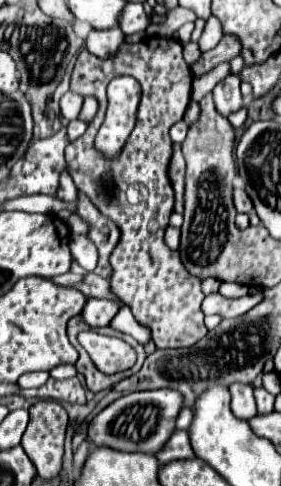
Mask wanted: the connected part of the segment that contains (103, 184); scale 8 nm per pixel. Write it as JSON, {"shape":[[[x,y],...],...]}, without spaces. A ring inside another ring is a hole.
{"shape":[[[148,36],[138,44],[124,44],[120,54],[108,60],[82,50],[72,72],[70,88],[84,96],[94,96],[100,102],[100,110],[88,124],[86,134],[66,146],[66,166],[76,188],[84,192],[102,214],[120,226],[122,238],[110,258],[110,288],[118,300],[132,308],[134,318],[150,328],[152,340],[158,348],[192,346],[208,334],[204,312],[200,308],[204,292],[200,290],[200,278],[192,276],[180,262],[180,254],[170,250],[164,242],[164,230],[174,212],[174,190],[168,176],[172,160],[172,140],[168,130],[174,122],[182,120],[192,90],[192,72],[182,58],[182,44],[174,38]],[[122,74],[134,76],[140,82],[142,102],[128,146],[124,146],[116,162],[108,162],[94,150],[94,136],[106,114],[108,82]],[[136,182],[148,188],[148,200],[130,204],[126,190]]]}

